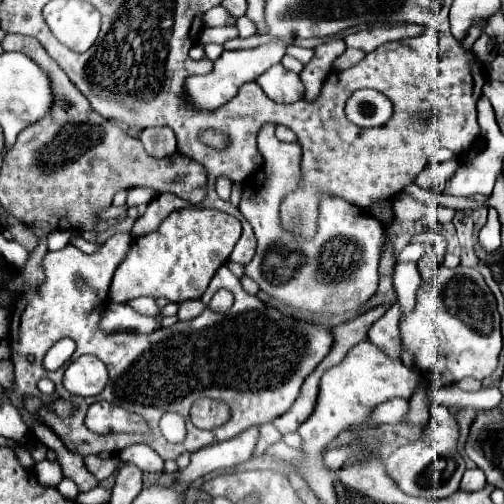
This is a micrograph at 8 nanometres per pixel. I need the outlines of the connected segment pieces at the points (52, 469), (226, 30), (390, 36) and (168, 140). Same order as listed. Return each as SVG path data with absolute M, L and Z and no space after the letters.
M40 461L40 463L36 463L36 467L34 467L34 477L38 479L38 483L40 485L44 485L44 487L56 487L60 481L62 481L62 469L60 469L60 465L58 465L58 461Z
M235 26L229 27L204 27L200 33L200 41L202 43L217 43L223 45L228 40L237 38L239 34L235 34Z
M402 23L402 25L392 25L392 27L372 27L372 29L360 29L356 33L348 33L344 37L348 47L362 49L364 53L370 49L380 47L386 41L396 41L396 39L406 39L406 37L416 37L422 35L424 27L422 25L412 25L412 23Z
M150 127L140 133L140 141L148 155L152 157L168 157L177 150L174 131L170 127Z

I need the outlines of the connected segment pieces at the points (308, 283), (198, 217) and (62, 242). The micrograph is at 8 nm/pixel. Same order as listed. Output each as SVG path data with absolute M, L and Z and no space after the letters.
M268 123L258 131L258 151L264 157L264 165L244 181L244 195L238 205L258 239L256 255L246 265L246 275L270 297L302 311L334 317L360 309L378 287L382 227L366 209L354 207L344 199L322 197L316 237L306 241L288 235L280 227L278 207L284 195L294 191L300 181L300 145L278 141L276 125Z
M180 209L170 213L158 231L134 239L126 259L114 273L110 301L126 303L142 295L166 297L174 303L200 299L214 273L228 261L240 233L238 219L218 209Z
M56 231L56 233L52 233L52 235L48 237L48 251L66 247L68 241L70 241L70 237L72 237L72 231Z

